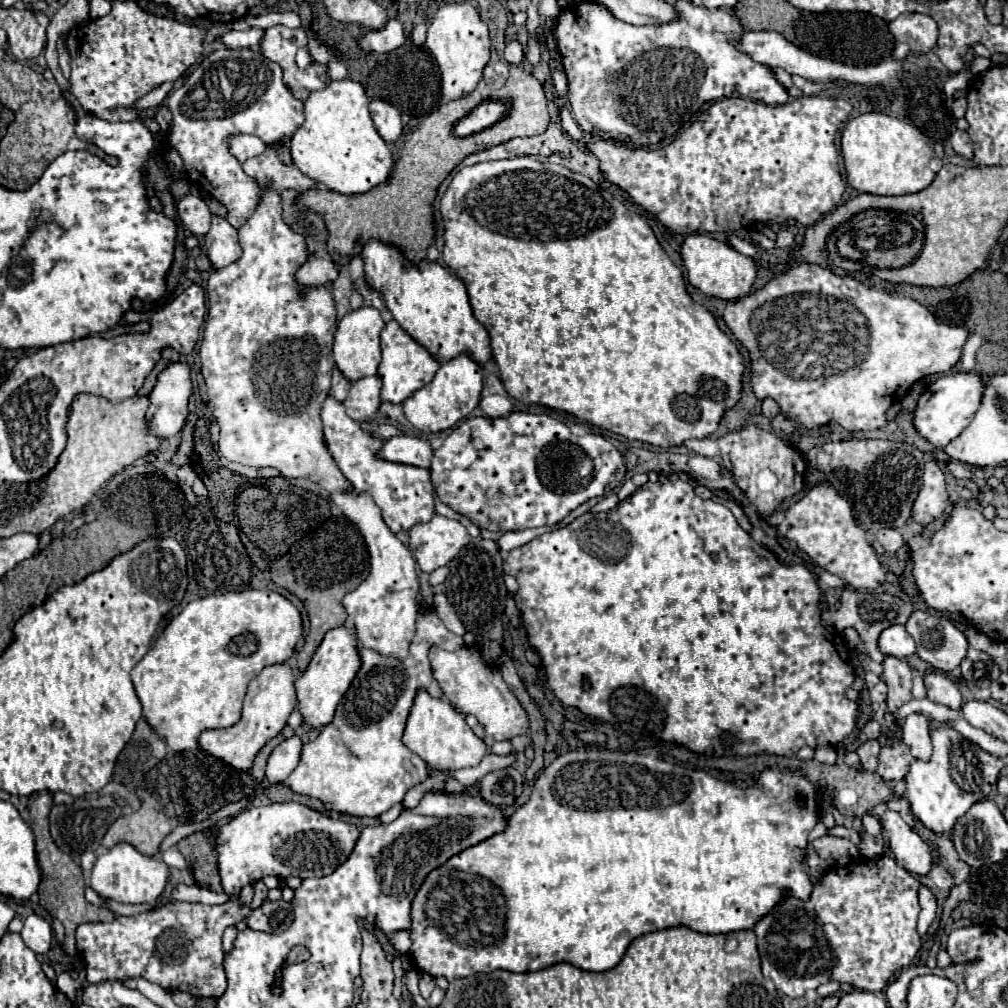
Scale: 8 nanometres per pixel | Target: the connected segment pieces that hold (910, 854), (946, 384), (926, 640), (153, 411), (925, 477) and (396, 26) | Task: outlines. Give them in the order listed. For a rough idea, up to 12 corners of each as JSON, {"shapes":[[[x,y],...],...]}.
{"shapes":[[[886,810],[882,826],[896,862],[928,874],[932,848],[898,812]],[[974,372],[938,378],[914,428],[936,448],[970,424],[984,384]],[[916,610],[906,630],[916,654],[952,672],[966,636],[948,618]],[[190,368],[160,372],[146,412],[150,434],[166,440],[188,416]],[[928,460],[912,520],[928,526],[944,514],[948,492],[944,472]],[[394,18],[356,40],[364,52],[392,52],[404,44]]]}

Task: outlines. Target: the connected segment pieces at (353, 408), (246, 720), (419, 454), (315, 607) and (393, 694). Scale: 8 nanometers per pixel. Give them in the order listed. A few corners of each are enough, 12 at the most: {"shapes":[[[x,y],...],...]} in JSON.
{"shapes":[[[368,376],[350,386],[346,414],[370,422],[380,406],[382,382]],[[266,666],[242,718],[200,736],[204,752],[248,770],[296,708],[294,674]],[[394,436],[378,458],[430,468],[432,448],[422,438]],[[342,588],[314,592],[304,606],[310,630],[296,654],[306,670],[324,634],[348,618]],[[422,608],[406,660],[360,650],[334,720],[302,746],[292,792],[380,816],[428,778],[402,744],[430,646],[462,648]]]}

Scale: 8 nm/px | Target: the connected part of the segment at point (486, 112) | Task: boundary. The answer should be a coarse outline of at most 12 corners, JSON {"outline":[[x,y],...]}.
{"outline":[[486,100],[458,120],[454,134],[470,136],[496,124],[506,112],[500,100]]}

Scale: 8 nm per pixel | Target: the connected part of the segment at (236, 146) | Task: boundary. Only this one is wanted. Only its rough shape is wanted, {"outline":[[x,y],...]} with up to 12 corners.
{"outline":[[238,134],[230,152],[246,162],[266,150],[258,136]]}

